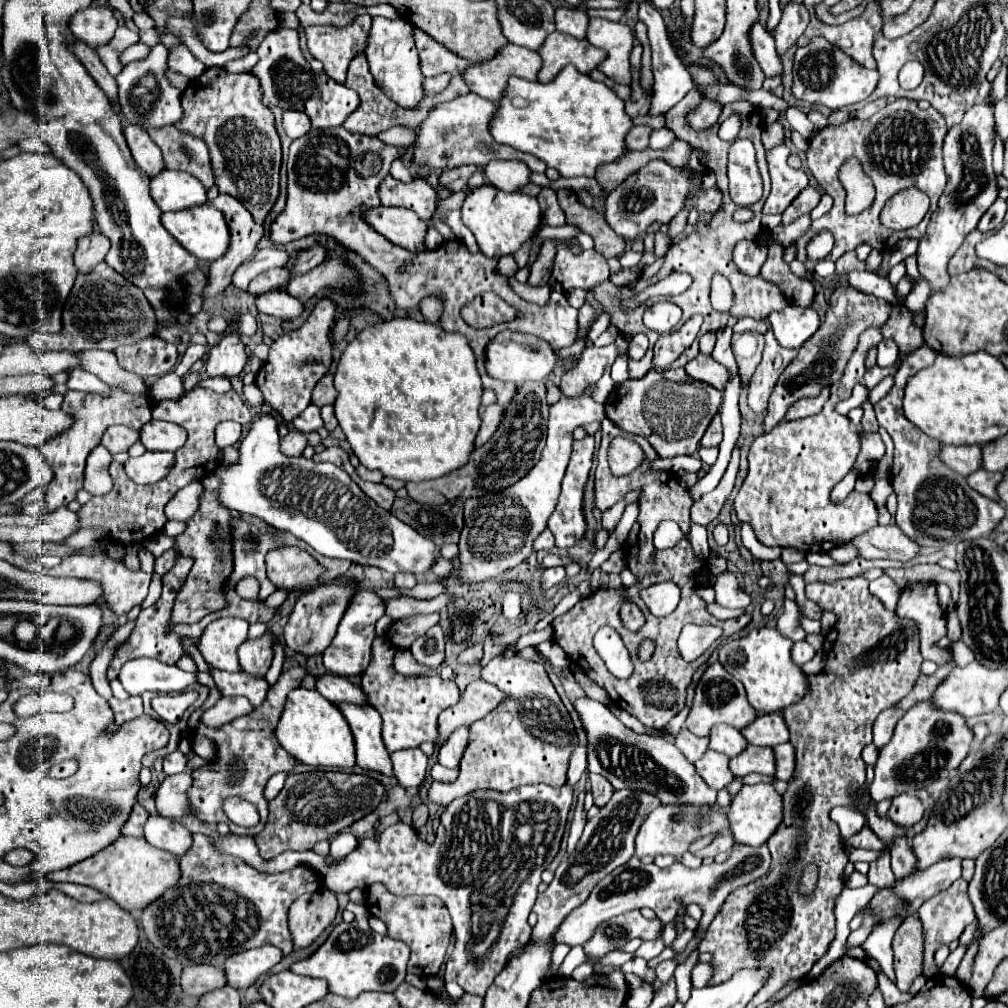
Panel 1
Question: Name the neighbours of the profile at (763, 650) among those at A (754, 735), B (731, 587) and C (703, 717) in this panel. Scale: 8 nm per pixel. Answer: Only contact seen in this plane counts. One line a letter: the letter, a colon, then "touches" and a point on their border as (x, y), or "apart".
A: touches (769, 712)
B: apart
C: touches (740, 683)

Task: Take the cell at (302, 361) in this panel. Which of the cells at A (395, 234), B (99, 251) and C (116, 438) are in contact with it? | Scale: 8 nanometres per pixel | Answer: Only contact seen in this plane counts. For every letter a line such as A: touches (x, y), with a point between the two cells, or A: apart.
A: apart
B: apart
C: apart

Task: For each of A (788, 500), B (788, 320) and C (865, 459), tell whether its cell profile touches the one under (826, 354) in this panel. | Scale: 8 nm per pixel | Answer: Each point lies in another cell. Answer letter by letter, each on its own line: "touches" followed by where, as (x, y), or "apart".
A: touches (854, 351)
B: touches (812, 334)
C: apart

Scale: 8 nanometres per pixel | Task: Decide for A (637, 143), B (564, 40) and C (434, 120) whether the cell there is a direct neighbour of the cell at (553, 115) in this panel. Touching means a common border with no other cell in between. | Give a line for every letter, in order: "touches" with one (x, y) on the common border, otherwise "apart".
A: touches (625, 137)
B: touches (560, 70)
C: touches (511, 145)

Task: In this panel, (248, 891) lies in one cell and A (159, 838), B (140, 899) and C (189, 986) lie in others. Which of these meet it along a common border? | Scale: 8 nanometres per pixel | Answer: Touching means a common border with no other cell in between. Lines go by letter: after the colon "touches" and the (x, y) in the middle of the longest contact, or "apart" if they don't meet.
A: touches (188, 848)
B: touches (167, 887)
C: touches (204, 964)

